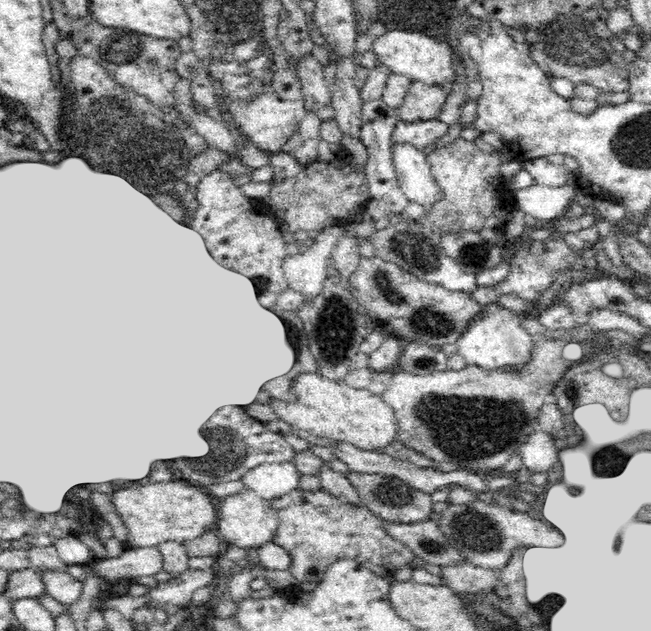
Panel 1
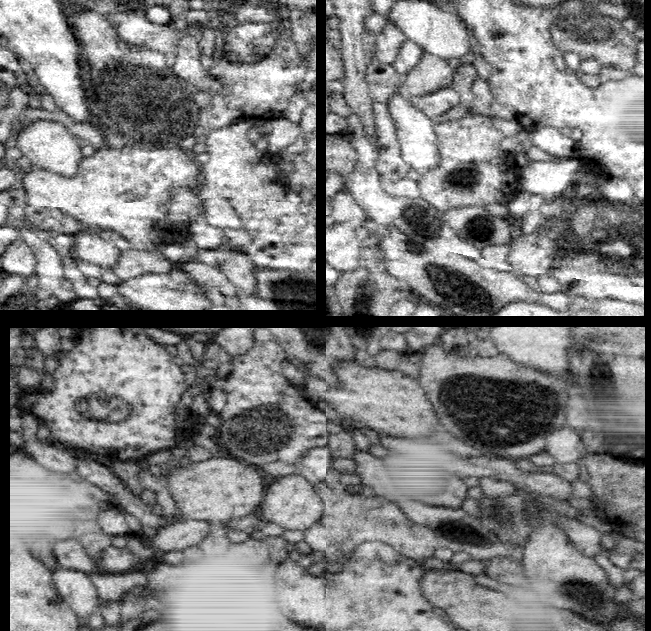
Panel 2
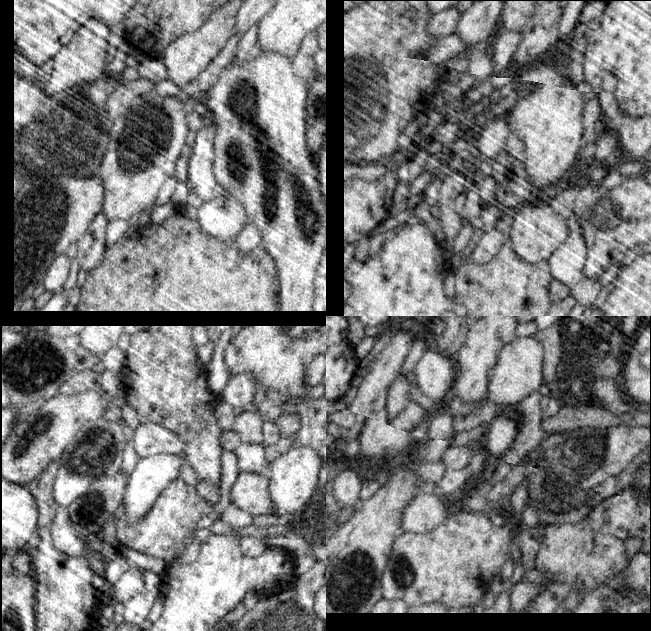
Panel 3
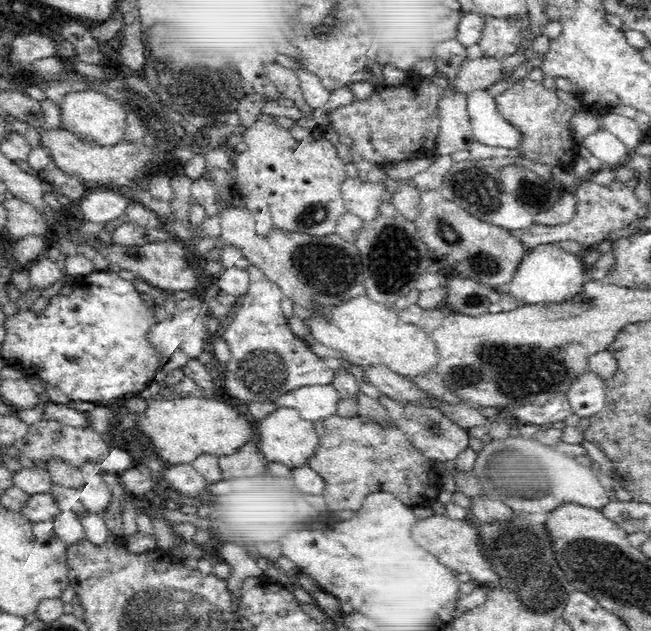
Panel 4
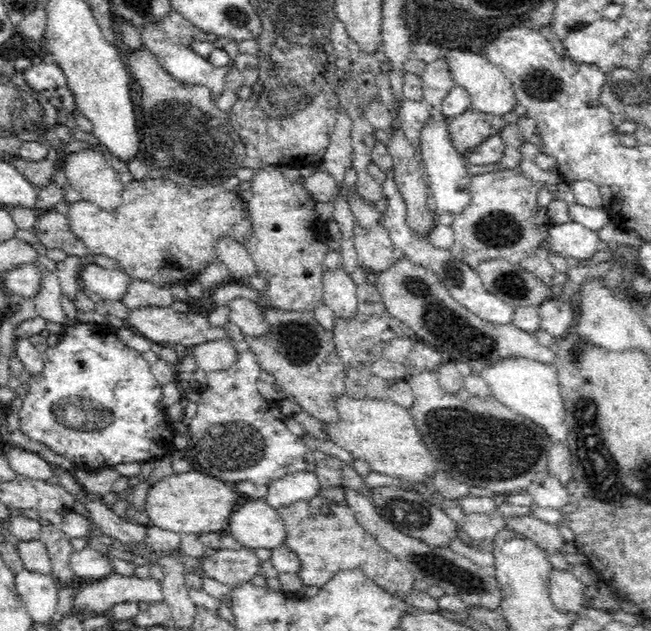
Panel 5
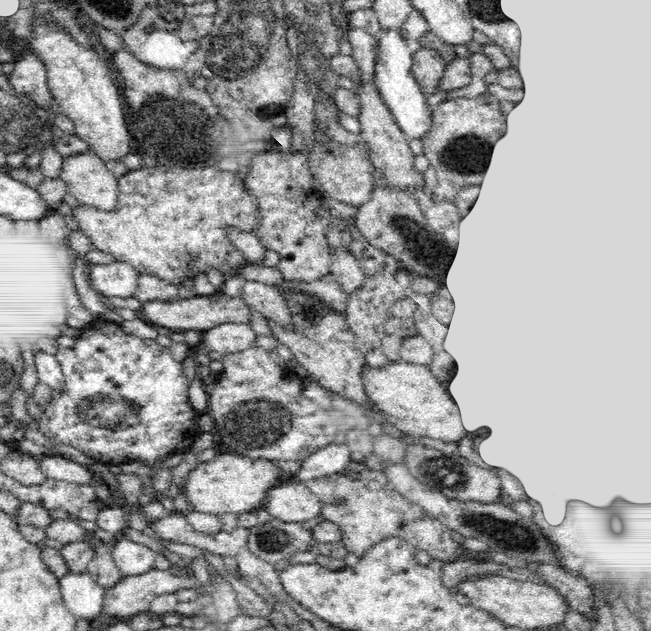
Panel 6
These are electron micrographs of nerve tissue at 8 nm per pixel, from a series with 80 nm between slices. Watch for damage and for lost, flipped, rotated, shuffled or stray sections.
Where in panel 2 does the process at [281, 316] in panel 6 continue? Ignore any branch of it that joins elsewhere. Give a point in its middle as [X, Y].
[238, 270]

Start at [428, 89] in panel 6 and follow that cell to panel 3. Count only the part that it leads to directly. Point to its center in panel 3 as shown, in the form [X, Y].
[249, 492]

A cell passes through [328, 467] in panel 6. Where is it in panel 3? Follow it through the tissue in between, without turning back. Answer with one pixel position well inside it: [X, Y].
[566, 264]

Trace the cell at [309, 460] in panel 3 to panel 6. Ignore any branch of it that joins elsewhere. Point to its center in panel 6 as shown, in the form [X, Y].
[446, 21]

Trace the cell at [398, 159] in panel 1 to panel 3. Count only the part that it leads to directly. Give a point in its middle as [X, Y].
[144, 484]

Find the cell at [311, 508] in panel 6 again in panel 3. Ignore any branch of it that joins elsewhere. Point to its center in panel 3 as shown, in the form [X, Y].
[535, 233]

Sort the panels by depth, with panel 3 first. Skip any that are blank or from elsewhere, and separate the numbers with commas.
3, 4, 1, 2, 5, 6

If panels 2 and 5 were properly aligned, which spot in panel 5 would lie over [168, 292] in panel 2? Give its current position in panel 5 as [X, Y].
[165, 320]

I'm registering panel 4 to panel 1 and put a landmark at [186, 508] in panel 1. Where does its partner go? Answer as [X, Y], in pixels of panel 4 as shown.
[229, 428]

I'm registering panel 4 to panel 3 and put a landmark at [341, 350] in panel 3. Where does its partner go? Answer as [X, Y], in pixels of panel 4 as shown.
[85, 292]

